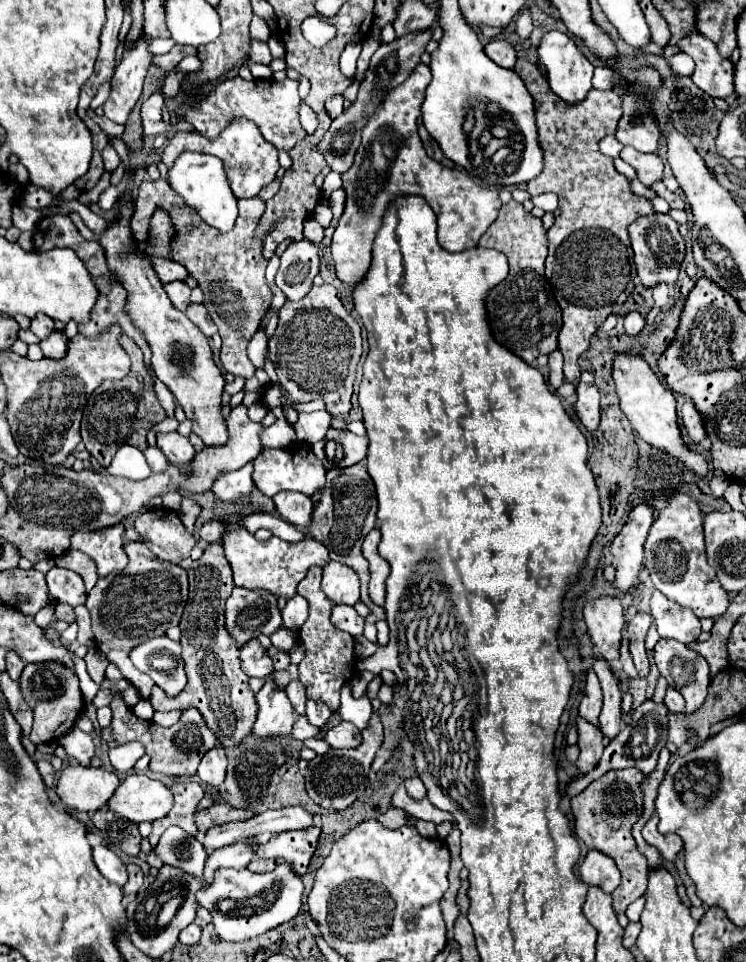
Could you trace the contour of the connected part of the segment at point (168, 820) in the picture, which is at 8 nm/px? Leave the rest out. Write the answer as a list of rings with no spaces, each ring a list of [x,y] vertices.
[[[187,781],[187,783],[173,783],[169,789],[174,796],[173,809],[165,817],[151,823],[153,831],[147,837],[151,845],[157,845],[161,833],[171,825],[179,825],[187,835],[197,835],[199,833],[197,827],[195,827],[193,817],[195,817],[197,803],[203,799],[201,785],[193,783],[193,781]]]

